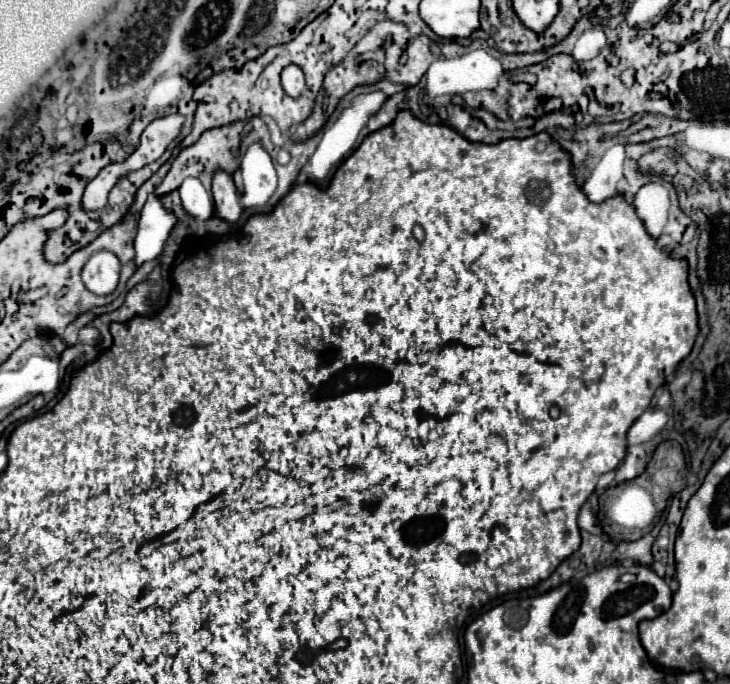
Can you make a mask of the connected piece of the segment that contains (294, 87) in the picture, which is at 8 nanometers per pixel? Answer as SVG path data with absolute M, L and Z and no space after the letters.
M287 66L281 74L281 84L283 84L283 90L287 92L287 96L291 98L297 98L303 90L305 90L305 74L301 72L299 66Z

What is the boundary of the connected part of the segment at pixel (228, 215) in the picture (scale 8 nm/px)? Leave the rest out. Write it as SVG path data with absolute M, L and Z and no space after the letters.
M217 172L213 176L213 198L215 214L223 218L227 224L235 224L241 216L241 204L233 178L227 172Z

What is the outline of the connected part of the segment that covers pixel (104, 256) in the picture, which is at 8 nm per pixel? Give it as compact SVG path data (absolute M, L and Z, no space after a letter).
M107 250L95 252L83 268L83 284L87 286L89 292L97 296L111 294L117 288L119 270L121 270L121 264L117 256L113 256L113 252L107 252Z

